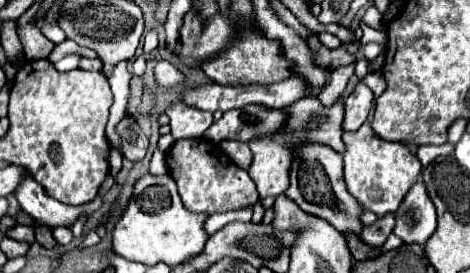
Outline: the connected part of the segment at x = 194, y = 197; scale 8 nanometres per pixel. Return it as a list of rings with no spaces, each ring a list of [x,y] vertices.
[[[179,139],[169,151],[169,173],[179,187],[183,205],[195,213],[223,213],[255,205],[259,195],[247,171],[239,169],[221,151],[221,147],[205,139]]]

